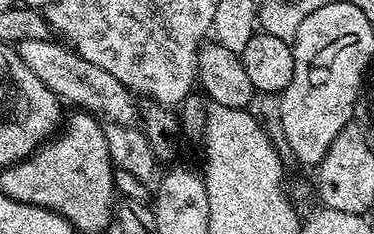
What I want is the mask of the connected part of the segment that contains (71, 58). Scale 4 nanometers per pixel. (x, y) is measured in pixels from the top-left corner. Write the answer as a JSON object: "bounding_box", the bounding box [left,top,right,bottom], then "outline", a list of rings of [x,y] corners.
{"bounding_box":[16,39,140,126],"outline":[[[24,39],[16,48],[28,71],[32,71],[32,75],[36,75],[36,79],[40,79],[40,83],[44,83],[44,87],[48,87],[48,91],[56,94],[58,100],[67,106],[74,105],[70,107],[116,124],[133,126],[139,120],[140,108],[134,102],[135,94],[126,89],[116,75],[108,75],[108,71],[104,71],[104,67],[96,67],[96,63],[88,63],[88,59],[61,40]]]}

